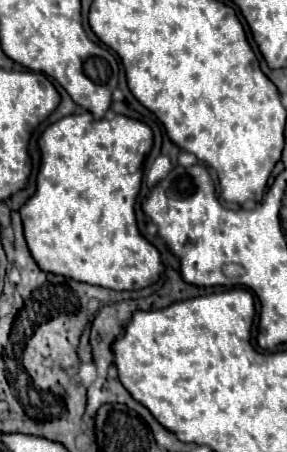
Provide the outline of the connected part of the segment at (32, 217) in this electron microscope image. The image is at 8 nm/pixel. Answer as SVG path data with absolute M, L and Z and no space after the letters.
M84 111L48 125L38 149L42 159L36 191L20 207L24 239L36 265L52 275L114 291L156 283L164 269L160 253L138 233L134 217L144 157L152 149L150 127L124 115L96 121Z

